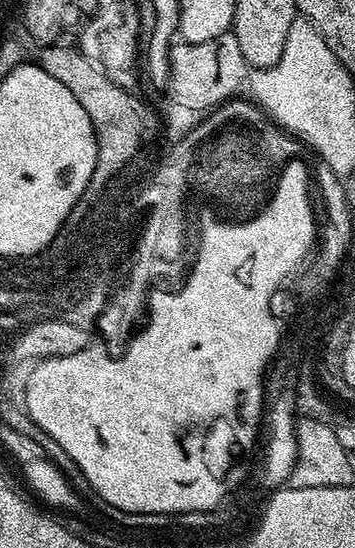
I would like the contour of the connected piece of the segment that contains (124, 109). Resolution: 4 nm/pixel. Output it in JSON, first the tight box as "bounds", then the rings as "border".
{"bounds":[37,43,142,179],"border":[[[55,43],[50,46],[46,55],[37,63],[43,70],[63,82],[63,85],[70,89],[75,99],[79,101],[83,109],[86,110],[88,117],[91,119],[93,135],[96,137],[96,165],[92,170],[93,179],[106,179],[108,176],[120,171],[125,163],[134,160],[137,157],[135,148],[139,145],[139,124],[138,120],[142,104],[133,97],[132,92],[117,86],[116,83],[105,73],[94,60],[86,57],[83,52],[76,48],[61,47],[62,44]]]}

